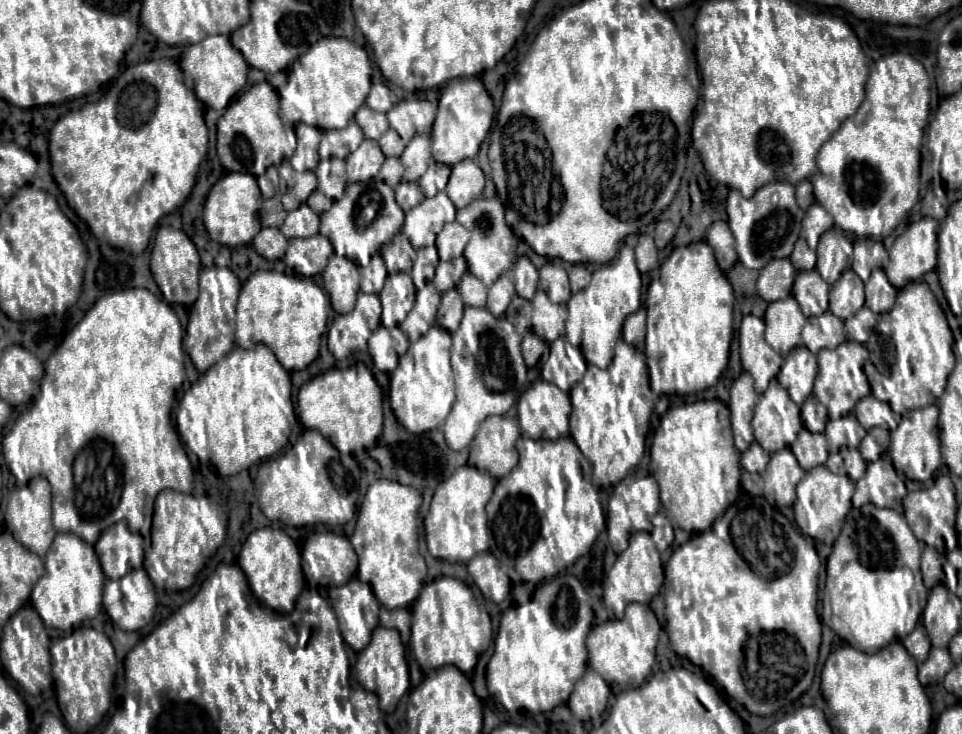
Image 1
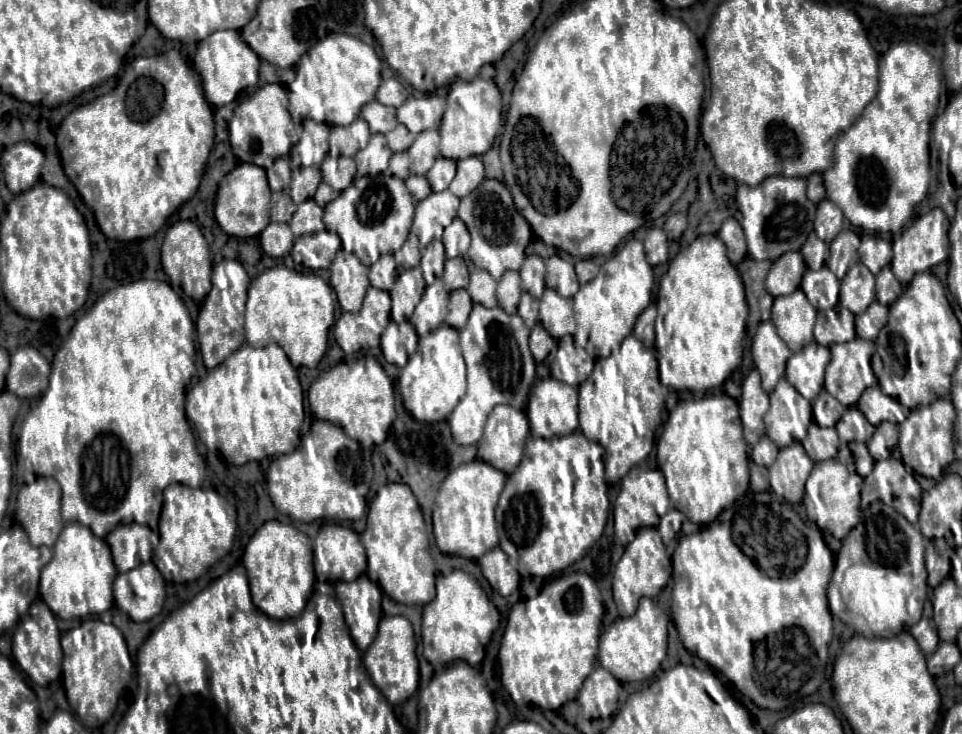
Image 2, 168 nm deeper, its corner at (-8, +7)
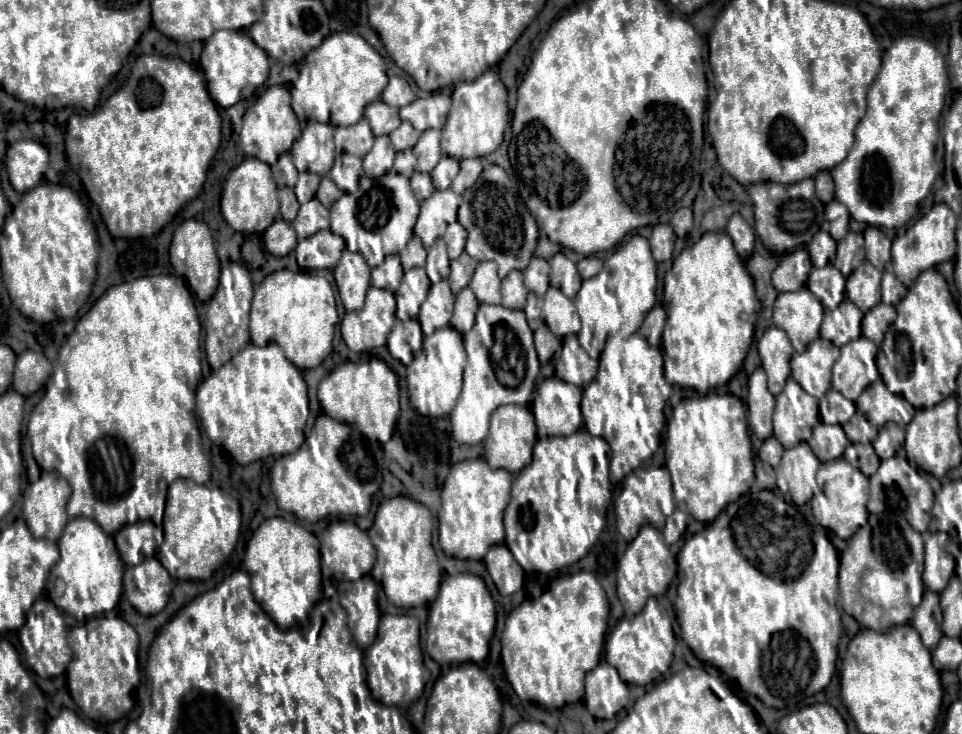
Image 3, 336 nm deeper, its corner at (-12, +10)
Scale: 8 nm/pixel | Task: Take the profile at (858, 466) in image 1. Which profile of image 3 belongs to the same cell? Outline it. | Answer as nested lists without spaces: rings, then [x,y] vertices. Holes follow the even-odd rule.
[[[851,443],[847,446],[840,458],[847,460],[847,458],[849,458],[847,454],[851,454],[851,458],[853,458],[853,456],[857,458],[855,462],[849,462],[849,464],[855,466],[855,468],[859,468],[859,472],[861,472],[863,476],[867,476],[867,478],[870,478],[871,474],[875,474],[877,468],[879,468],[879,464],[881,464],[881,460],[879,460],[879,456],[875,454],[875,450],[873,450],[871,444]]]

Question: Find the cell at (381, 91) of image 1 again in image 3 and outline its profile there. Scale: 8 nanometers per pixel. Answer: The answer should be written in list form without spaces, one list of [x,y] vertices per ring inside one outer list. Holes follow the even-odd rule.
[[[391,76],[389,84],[383,90],[383,102],[401,108],[401,106],[411,104],[413,100],[415,100],[415,94],[413,94],[411,86],[407,84],[407,80],[401,76]]]

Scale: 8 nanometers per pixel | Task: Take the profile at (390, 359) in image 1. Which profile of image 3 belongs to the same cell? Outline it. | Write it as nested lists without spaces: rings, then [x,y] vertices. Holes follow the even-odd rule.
[[[409,319],[406,322],[397,320],[387,338],[387,348],[391,356],[403,362],[405,366],[411,364],[415,354],[414,349],[419,348],[420,351],[422,345],[423,332],[417,319]]]

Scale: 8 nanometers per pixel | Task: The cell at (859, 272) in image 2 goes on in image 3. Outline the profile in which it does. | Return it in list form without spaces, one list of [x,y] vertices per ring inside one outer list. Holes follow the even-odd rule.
[[[865,260],[847,276],[845,294],[859,310],[867,312],[881,300],[881,272]]]

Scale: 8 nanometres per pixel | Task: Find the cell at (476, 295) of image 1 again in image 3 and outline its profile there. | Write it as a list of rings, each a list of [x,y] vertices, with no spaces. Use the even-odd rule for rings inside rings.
[[[479,262],[469,288],[475,292],[479,302],[501,304],[501,278],[497,276],[495,264]]]

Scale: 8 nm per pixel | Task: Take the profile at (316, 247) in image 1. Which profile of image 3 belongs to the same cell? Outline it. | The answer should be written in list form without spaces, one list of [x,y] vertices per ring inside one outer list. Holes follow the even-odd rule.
[[[319,230],[317,234],[299,240],[295,248],[297,264],[299,268],[309,268],[309,270],[333,270],[335,264],[339,262],[339,256],[345,248],[345,240],[331,230]]]

